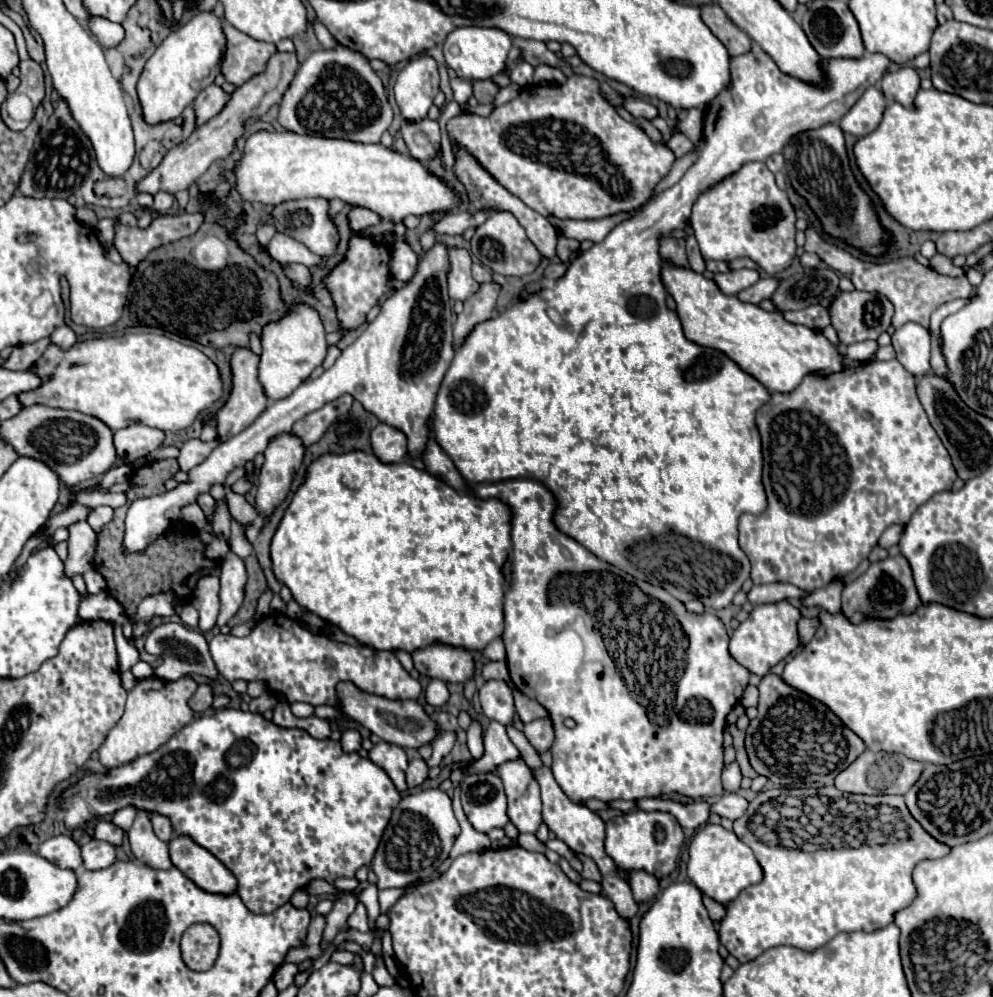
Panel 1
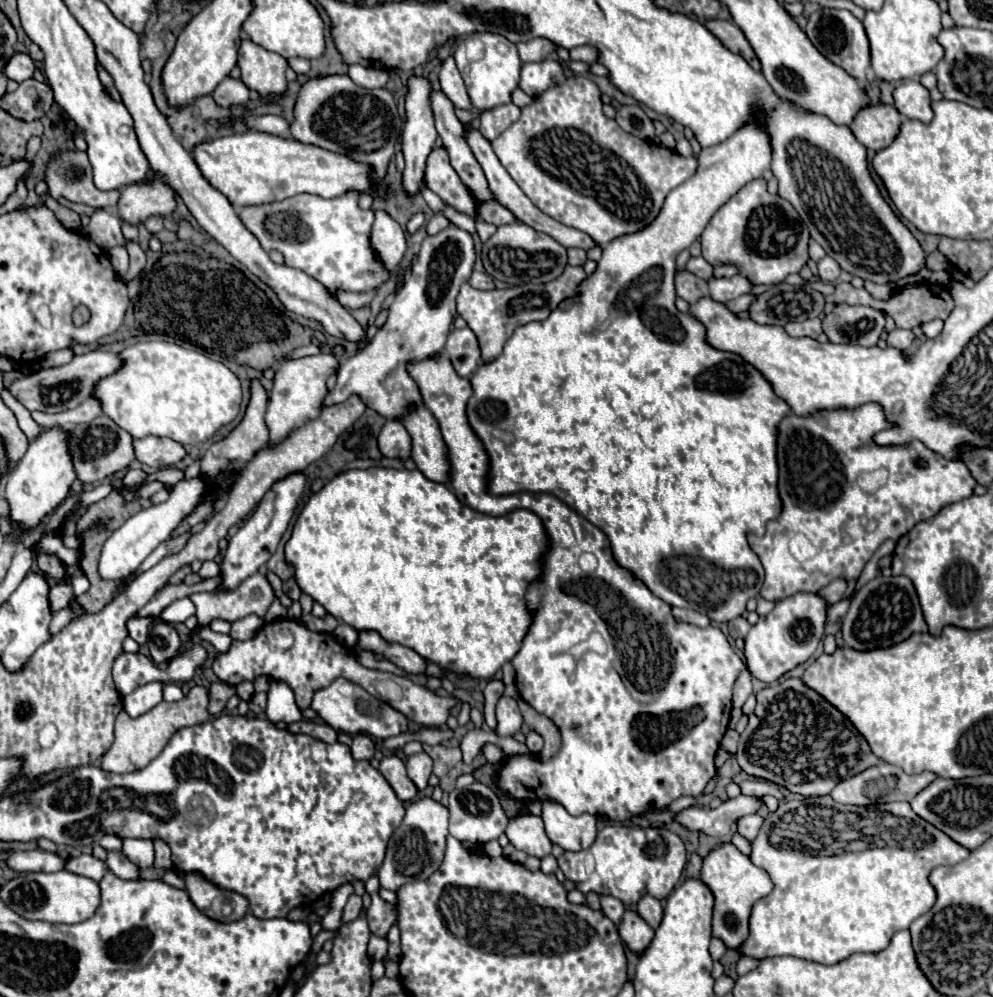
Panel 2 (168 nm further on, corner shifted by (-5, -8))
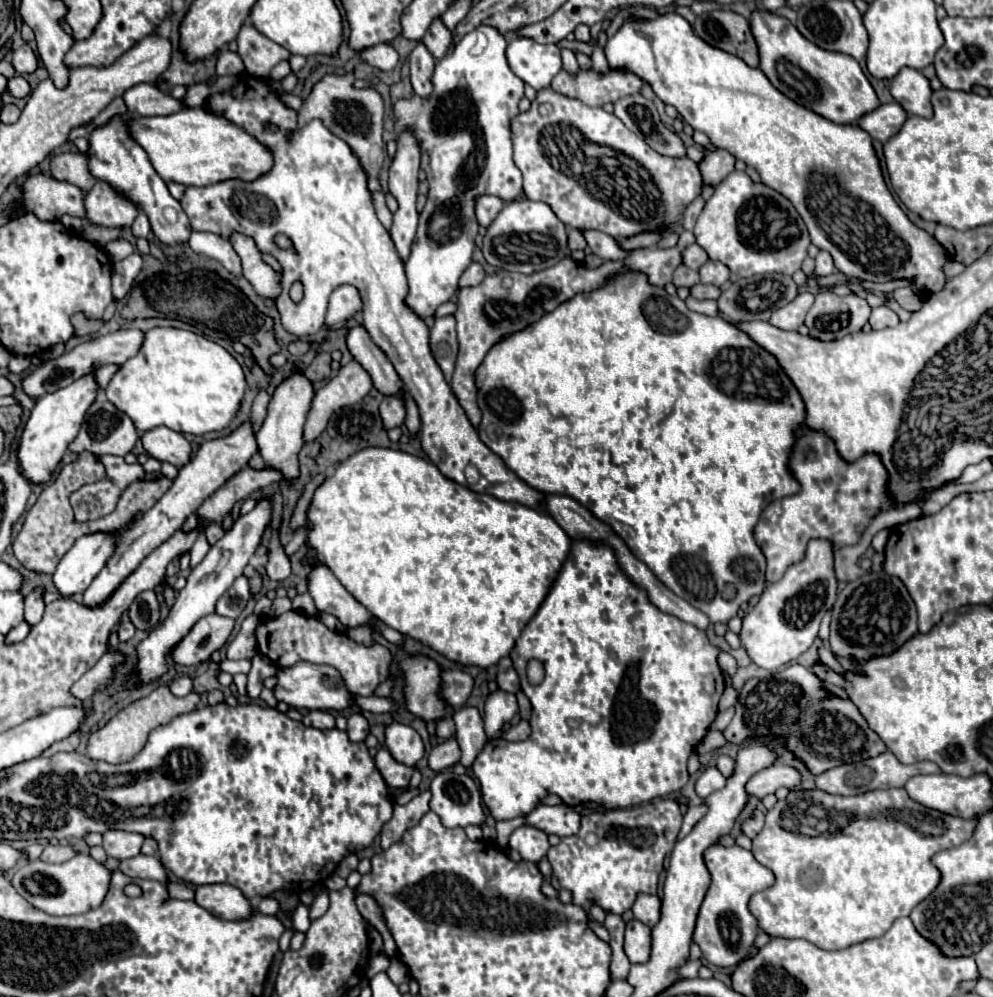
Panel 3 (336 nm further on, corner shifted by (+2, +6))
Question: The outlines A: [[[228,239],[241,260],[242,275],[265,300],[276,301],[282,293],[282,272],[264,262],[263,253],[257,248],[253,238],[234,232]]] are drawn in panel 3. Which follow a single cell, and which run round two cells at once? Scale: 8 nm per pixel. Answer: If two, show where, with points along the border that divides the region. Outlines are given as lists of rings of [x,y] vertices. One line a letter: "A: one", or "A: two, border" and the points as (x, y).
A: one

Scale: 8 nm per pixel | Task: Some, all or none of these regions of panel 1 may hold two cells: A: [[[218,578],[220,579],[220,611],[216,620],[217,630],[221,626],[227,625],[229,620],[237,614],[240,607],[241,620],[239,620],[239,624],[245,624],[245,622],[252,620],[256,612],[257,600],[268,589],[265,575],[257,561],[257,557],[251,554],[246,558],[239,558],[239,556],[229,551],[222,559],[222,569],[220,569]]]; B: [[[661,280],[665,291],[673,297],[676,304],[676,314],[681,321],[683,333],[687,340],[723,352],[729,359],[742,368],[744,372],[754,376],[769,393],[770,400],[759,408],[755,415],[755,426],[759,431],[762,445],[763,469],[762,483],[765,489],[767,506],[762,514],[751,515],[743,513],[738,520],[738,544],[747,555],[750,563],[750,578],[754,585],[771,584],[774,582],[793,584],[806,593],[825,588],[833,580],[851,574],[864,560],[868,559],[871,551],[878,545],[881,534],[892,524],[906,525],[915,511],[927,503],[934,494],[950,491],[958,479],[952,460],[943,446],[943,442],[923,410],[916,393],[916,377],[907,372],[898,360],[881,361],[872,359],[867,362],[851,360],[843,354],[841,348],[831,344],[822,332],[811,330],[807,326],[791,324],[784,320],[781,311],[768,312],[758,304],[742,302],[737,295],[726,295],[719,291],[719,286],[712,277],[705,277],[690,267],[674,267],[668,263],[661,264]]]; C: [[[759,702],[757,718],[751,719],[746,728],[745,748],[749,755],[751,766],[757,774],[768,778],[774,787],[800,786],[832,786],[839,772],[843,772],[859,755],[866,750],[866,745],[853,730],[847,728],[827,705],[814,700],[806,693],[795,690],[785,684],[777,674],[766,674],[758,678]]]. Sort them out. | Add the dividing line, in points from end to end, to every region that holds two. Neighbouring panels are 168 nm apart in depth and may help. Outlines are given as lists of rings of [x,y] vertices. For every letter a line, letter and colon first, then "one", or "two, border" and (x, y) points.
A: two, border (242, 558), (246, 571), (246, 582), (240, 606)
B: two, border (843, 354), (838, 371), (826, 374), (810, 372), (790, 391), (771, 393)
C: one

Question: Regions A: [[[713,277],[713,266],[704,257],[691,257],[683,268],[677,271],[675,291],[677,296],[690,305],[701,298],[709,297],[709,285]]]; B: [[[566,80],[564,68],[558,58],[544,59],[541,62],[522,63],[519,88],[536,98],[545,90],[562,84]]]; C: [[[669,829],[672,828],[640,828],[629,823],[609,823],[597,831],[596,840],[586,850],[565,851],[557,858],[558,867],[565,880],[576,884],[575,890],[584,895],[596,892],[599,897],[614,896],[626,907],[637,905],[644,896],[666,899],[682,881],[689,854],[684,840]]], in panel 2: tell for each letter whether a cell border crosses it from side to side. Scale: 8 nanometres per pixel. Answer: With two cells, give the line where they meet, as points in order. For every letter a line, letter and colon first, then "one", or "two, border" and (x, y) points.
A: two, border (681, 269), (689, 271), (707, 281)
B: one
C: one

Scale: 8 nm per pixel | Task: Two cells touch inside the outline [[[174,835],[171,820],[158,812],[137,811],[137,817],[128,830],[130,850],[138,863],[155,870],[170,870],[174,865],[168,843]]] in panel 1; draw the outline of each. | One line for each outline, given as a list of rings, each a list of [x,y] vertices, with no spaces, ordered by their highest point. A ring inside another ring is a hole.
[[[137,811],[137,817],[128,830],[130,850],[138,863],[155,870],[170,870],[174,865],[168,850],[168,842],[163,842],[153,830],[150,812]]]
[[[158,812],[150,813],[151,822],[153,830],[155,830],[155,834],[159,837],[163,842],[168,842],[171,840],[174,835],[174,830],[171,824],[171,820],[168,819],[168,816],[160,815]]]

